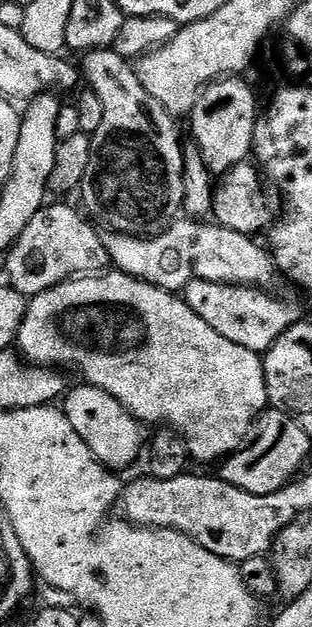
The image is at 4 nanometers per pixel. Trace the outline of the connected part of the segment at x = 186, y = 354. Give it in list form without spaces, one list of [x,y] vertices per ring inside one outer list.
[[[111,272],[112,274],[105,273],[103,276],[77,276],[66,282],[59,282],[54,288],[44,290],[41,294],[31,295],[28,307],[26,308],[26,316],[24,317],[23,324],[20,325],[20,333],[18,335],[18,350],[21,355],[29,363],[38,366],[51,366],[53,368],[65,368],[64,366],[73,366],[78,373],[81,374],[83,381],[90,386],[97,386],[102,388],[106,392],[110,392],[112,396],[126,407],[130,413],[132,413],[141,424],[148,424],[148,422],[160,422],[156,424],[165,424],[167,427],[175,430],[176,433],[181,434],[184,437],[184,442],[188,446],[188,453],[193,459],[196,458],[200,462],[213,462],[213,464],[219,463],[221,460],[228,457],[229,454],[236,453],[249,441],[250,435],[253,433],[254,427],[257,425],[258,419],[263,415],[266,407],[269,405],[268,401],[268,389],[266,388],[266,380],[264,379],[264,364],[261,355],[250,352],[246,348],[242,348],[242,344],[234,344],[230,340],[226,340],[226,336],[218,336],[218,332],[214,332],[214,328],[210,328],[210,324],[206,324],[206,320],[202,320],[202,316],[198,316],[194,311],[184,303],[183,297],[177,296],[171,290],[163,290],[157,286],[151,286],[149,282],[143,282],[137,278],[130,277],[129,274],[122,274],[119,272]]]

